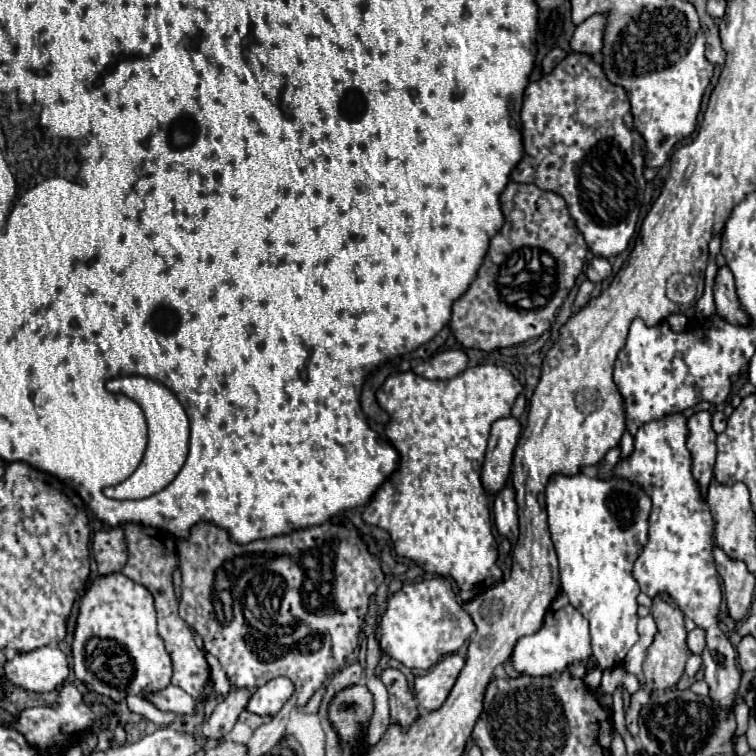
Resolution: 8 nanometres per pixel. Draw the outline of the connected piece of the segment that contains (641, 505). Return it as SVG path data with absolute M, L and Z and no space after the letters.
M584 473L576 475L552 475L546 485L546 509L548 527L552 533L552 543L560 561L560 583L562 591L570 603L590 621L592 635L592 656L598 667L604 671L618 667L628 649L638 641L638 603L636 597L640 587L632 575L632 565L640 555L640 549L648 543L648 513L652 509L650 497L640 489L640 485L612 475L610 479L588 477Z

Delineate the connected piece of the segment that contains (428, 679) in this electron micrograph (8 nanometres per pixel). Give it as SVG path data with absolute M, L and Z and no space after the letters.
M452 653L444 657L436 667L432 667L426 675L414 681L416 699L426 711L436 711L446 701L450 689L454 687L460 671L464 667L464 657Z

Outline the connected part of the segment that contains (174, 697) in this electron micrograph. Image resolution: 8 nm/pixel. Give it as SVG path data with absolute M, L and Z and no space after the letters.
M168 685L158 695L150 695L150 701L158 709L172 711L176 715L194 715L196 713L196 699L176 685Z

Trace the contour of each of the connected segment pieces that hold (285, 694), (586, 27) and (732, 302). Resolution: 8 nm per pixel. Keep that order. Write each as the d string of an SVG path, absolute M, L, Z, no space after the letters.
M284 677L272 679L252 693L248 701L248 711L260 717L266 717L266 715L274 717L282 709L282 705L292 697L292 693L294 693L292 681Z
M596 13L596 15L588 17L584 23L580 23L574 31L572 41L570 41L572 51L596 55L602 49L604 25L606 25L606 15L604 13Z
M728 267L718 269L714 283L714 301L716 301L716 313L724 317L724 321L732 325L748 325L748 315L744 313L744 309L740 309L734 277Z

